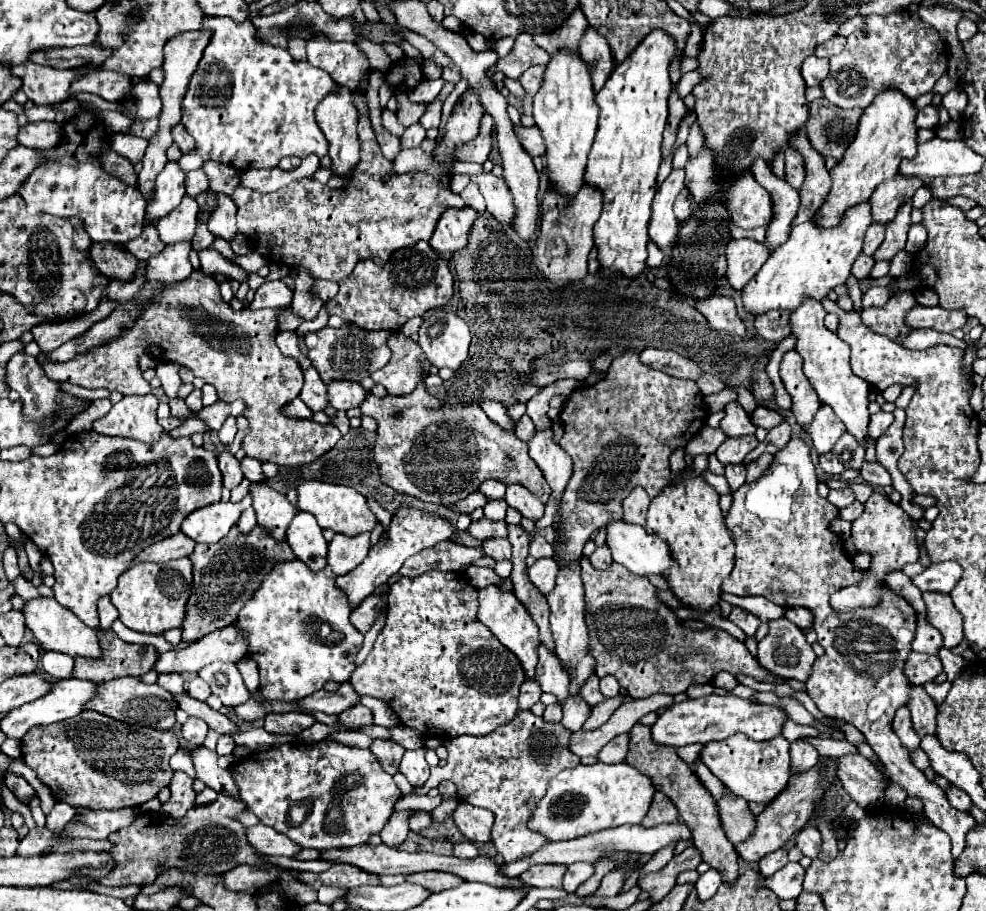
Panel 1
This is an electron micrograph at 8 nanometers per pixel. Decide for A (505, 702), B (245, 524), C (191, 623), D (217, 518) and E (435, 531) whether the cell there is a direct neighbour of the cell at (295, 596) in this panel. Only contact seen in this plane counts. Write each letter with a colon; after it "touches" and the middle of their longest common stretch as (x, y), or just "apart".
A: touches (352, 673)
B: apart
C: touches (260, 584)
D: apart
E: touches (343, 592)

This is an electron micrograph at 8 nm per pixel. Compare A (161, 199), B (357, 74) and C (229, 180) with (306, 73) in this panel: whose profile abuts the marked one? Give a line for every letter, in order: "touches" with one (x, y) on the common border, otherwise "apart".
A: touches (180, 167)
B: touches (323, 71)
C: touches (223, 163)

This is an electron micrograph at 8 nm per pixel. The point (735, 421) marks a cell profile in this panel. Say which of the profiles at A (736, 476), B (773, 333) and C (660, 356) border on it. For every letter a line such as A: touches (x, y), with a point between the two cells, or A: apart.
A: apart
B: apart
C: apart

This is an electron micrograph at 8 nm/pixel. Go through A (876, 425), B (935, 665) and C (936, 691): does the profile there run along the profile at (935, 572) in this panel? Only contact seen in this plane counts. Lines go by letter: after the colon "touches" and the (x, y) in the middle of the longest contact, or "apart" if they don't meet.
A: apart
B: apart
C: apart

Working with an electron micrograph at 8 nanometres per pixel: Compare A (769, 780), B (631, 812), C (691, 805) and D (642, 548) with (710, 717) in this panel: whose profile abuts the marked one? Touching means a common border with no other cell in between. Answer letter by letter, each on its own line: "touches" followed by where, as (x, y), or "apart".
A: touches (743, 735)
B: apart
C: touches (659, 744)
D: apart

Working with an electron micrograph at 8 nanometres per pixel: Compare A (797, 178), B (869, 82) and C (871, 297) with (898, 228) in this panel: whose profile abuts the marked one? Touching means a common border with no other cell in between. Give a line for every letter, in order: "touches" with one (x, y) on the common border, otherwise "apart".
A: apart
B: apart
C: apart

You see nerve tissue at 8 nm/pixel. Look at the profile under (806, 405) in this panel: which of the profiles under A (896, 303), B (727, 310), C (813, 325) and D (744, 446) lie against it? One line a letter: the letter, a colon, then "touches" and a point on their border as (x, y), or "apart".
A: apart
B: apart
C: touches (807, 376)
D: apart

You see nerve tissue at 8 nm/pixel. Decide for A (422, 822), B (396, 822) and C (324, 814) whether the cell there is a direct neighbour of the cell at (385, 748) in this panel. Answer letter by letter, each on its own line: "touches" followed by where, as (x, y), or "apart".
A: apart
B: apart
C: touches (380, 763)

